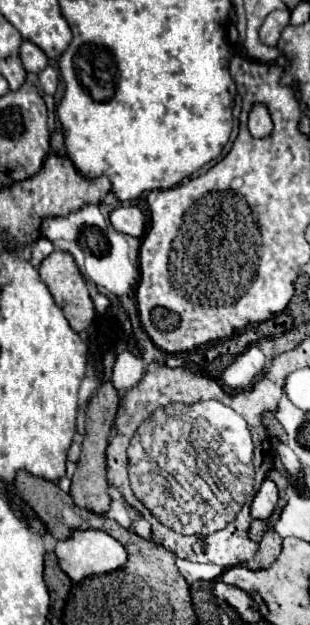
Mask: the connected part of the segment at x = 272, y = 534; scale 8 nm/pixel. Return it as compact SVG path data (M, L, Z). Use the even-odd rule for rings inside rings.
M268 528L258 544L258 552L256 556L246 564L248 568L256 570L256 568L268 568L276 556L280 554L280 546L282 546L282 538L278 536L278 532L274 528Z

